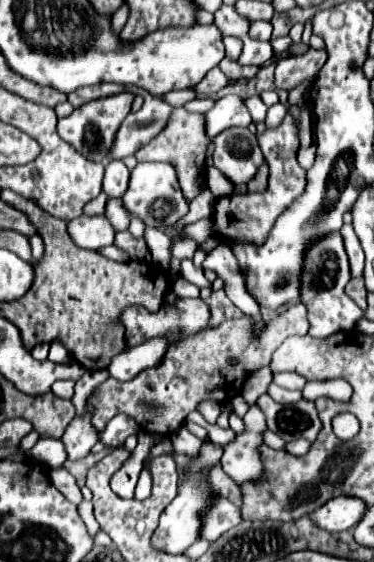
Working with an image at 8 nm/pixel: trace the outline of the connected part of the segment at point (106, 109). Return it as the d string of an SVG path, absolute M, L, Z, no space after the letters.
M121 93L121 95L101 99L101 101L91 101L89 105L81 105L69 117L59 119L57 133L63 141L73 145L75 151L81 153L83 157L87 157L89 161L97 161L97 163L107 165L109 163L109 157L107 157L109 155L109 145L113 145L117 125L121 125L121 121L131 111L131 103L133 103L133 95L131 93Z

